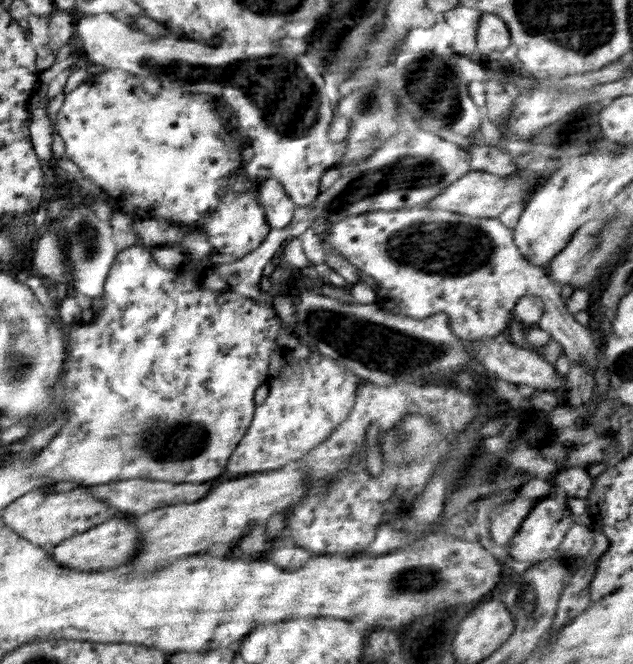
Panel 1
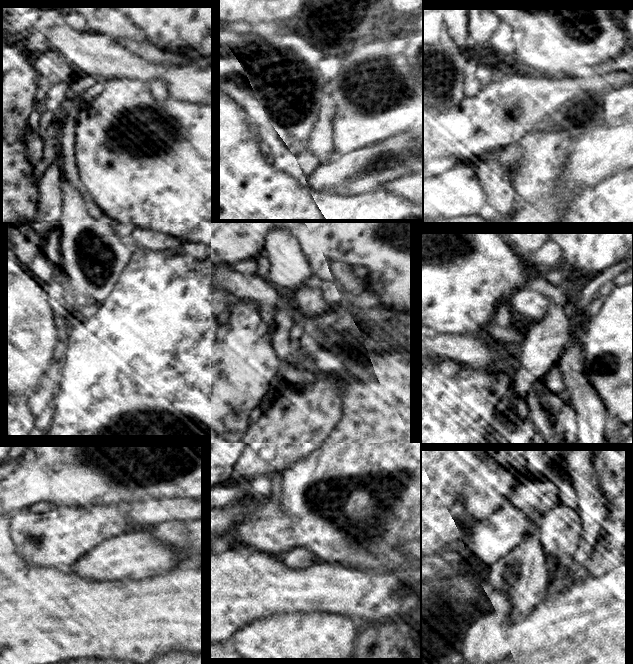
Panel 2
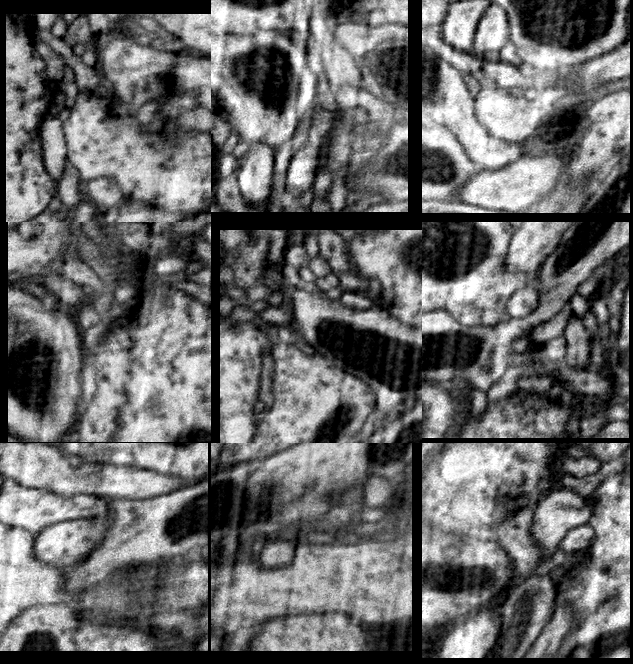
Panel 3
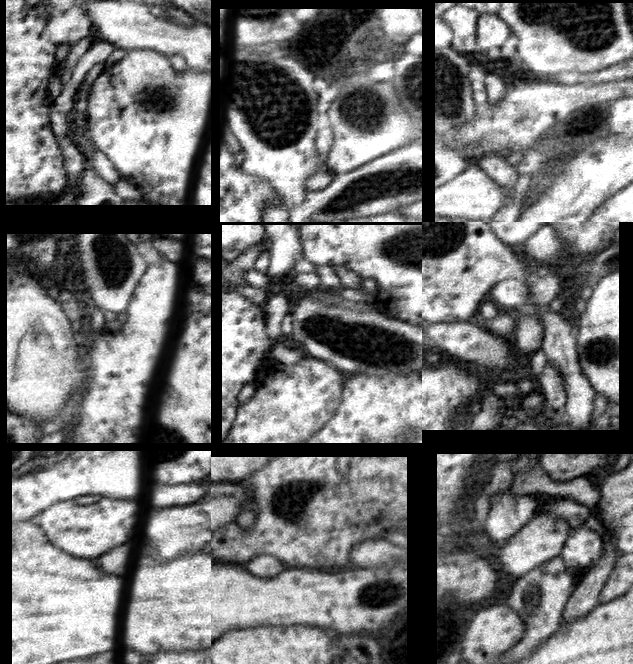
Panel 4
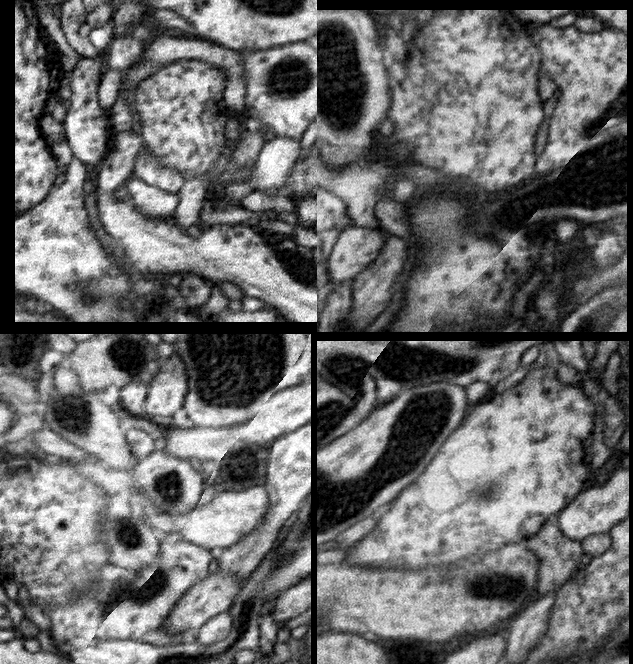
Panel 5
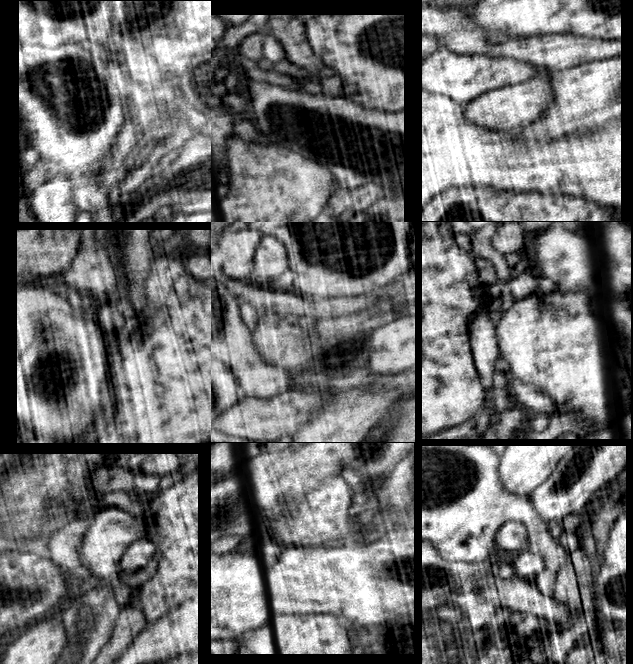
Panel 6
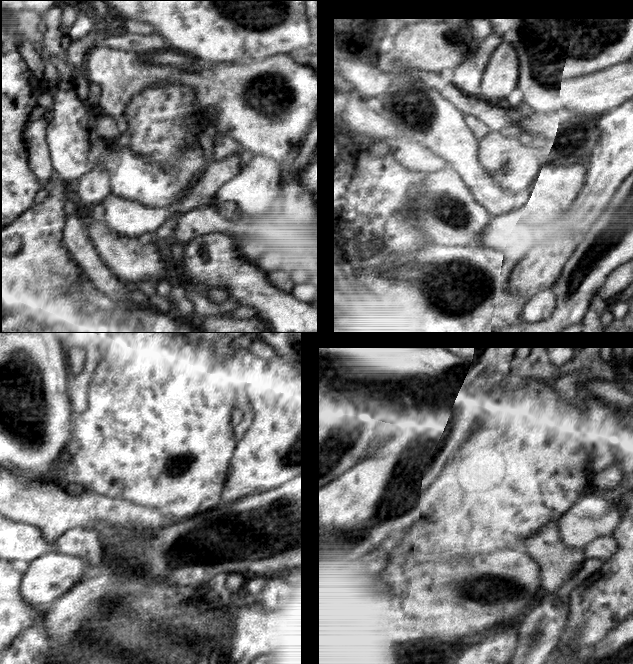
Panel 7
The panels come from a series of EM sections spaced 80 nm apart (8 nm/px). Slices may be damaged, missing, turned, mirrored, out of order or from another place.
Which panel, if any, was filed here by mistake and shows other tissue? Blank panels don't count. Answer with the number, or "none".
none

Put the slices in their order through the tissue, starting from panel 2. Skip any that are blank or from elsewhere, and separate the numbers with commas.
2, 4, 1, 6, 3, 7, 5

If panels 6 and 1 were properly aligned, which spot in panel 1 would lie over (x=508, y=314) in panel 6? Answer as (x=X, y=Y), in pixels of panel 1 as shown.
(x=66, y=100)

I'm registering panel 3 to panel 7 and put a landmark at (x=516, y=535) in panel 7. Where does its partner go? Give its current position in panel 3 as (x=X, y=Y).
(x=497, y=527)

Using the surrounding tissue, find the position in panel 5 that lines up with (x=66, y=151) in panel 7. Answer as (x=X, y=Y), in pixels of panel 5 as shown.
(x=83, y=138)

